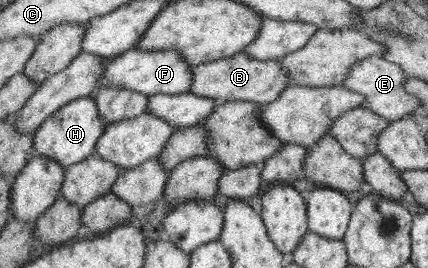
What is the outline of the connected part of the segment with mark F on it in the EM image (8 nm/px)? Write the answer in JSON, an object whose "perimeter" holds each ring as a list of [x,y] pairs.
{"perimeter":[[[135,50],[125,52],[122,55],[117,55],[115,58],[109,58],[106,63],[106,70],[103,73],[103,78],[100,80],[100,86],[96,88],[95,93],[101,87],[121,87],[123,90],[131,89],[135,92],[140,92],[149,95],[179,95],[190,92],[190,86],[194,82],[192,75],[193,65],[190,65],[179,52],[143,52],[143,50]]]}

